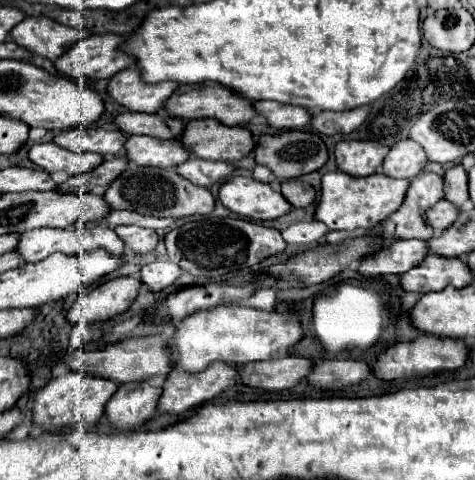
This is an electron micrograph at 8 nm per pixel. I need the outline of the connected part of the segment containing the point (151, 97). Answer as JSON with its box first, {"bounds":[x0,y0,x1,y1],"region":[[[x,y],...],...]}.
{"bounds":[109,66,179,112],"region":[[[131,66],[121,70],[109,80],[109,94],[121,106],[131,112],[159,112],[163,110],[167,98],[179,88],[177,82],[159,82],[147,84],[143,82],[139,68]]]}

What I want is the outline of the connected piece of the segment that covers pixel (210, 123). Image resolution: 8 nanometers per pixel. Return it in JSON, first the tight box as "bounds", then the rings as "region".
{"bounds":[181,118,255,160],"region":[[[215,118],[189,120],[181,142],[185,148],[205,160],[241,160],[255,148],[253,134],[243,126],[223,126]]]}

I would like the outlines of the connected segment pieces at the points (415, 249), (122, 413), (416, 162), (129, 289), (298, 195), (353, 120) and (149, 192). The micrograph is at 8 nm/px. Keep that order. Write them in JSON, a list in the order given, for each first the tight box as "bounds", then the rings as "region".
[{"bounds":[359,240,429,278],"region":[[[397,240],[395,244],[363,258],[359,272],[365,278],[385,274],[405,274],[407,270],[419,266],[419,262],[427,254],[429,254],[427,240]]]},{"bounds":[105,382,163,430],"region":[[[149,382],[119,384],[117,392],[107,402],[105,414],[117,430],[131,430],[155,416],[159,406],[159,394],[163,390]]]},{"bounds":[383,140,429,178],"region":[[[399,140],[383,160],[383,174],[393,178],[413,178],[429,164],[427,154],[423,154],[423,148],[417,142]]]},{"bounds":[69,276,143,324],"region":[[[119,276],[103,282],[75,302],[75,306],[69,310],[69,320],[73,324],[93,324],[113,318],[131,306],[141,286],[143,282],[131,276]]]},{"bounds":[281,180,315,208],"region":[[[285,180],[281,184],[281,194],[291,202],[293,208],[307,208],[315,202],[315,190],[301,180]]]},{"bounds":[311,106,371,136],"region":[[[357,106],[355,110],[345,110],[342,112],[322,111],[313,114],[311,126],[327,136],[335,134],[349,134],[357,130],[369,116],[371,108],[369,106]]]},{"bounds":[105,166,215,218],"region":[[[135,166],[129,168],[109,186],[105,192],[105,200],[113,210],[135,210],[145,216],[171,216],[185,218],[193,214],[209,214],[215,208],[215,198],[207,188],[195,186],[185,178],[175,174],[175,168],[151,168],[151,166]]]}]

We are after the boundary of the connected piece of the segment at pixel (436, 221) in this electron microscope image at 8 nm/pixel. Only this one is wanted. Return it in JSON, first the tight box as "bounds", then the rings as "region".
{"bounds":[427,198,459,230],"region":[[[445,198],[439,200],[429,212],[427,212],[427,222],[437,230],[447,230],[447,226],[451,226],[455,222],[455,218],[459,218],[459,210],[455,210],[455,206],[451,206],[451,202],[447,202]]]}

